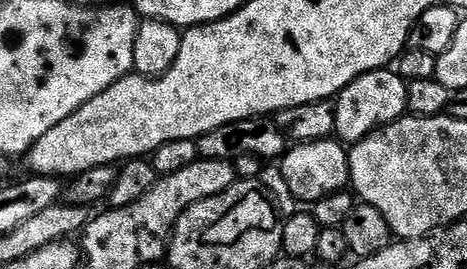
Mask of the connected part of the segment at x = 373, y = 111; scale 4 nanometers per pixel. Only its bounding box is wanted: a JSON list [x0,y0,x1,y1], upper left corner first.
[333,68,408,146]

